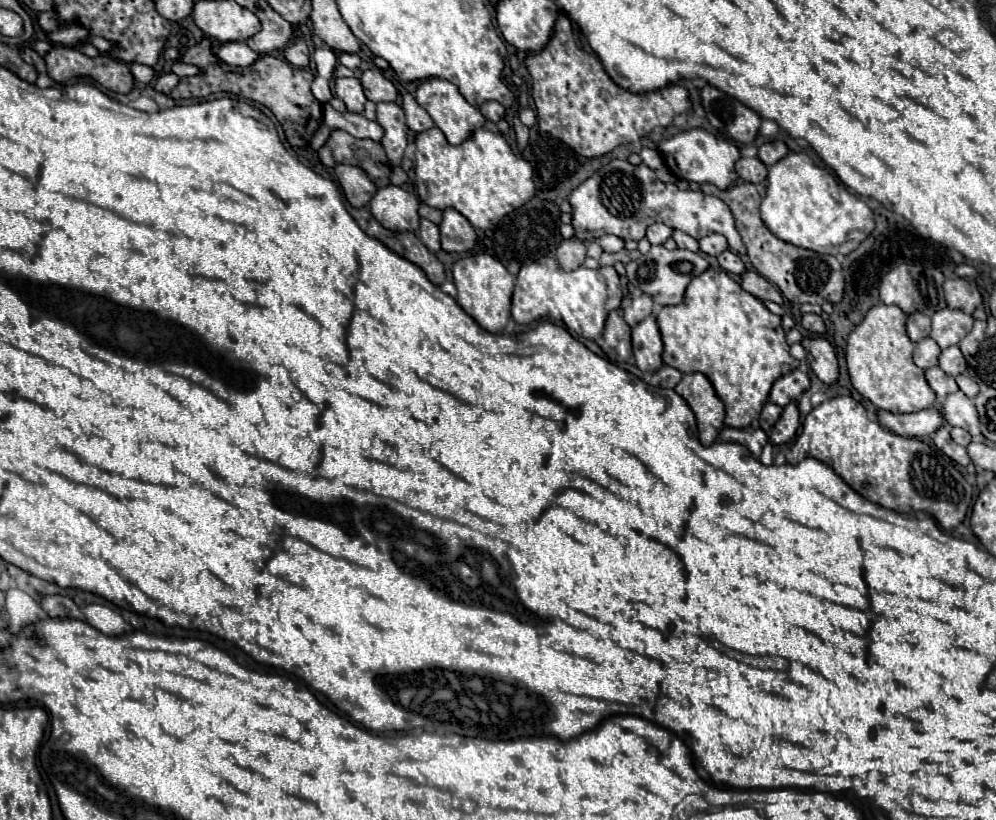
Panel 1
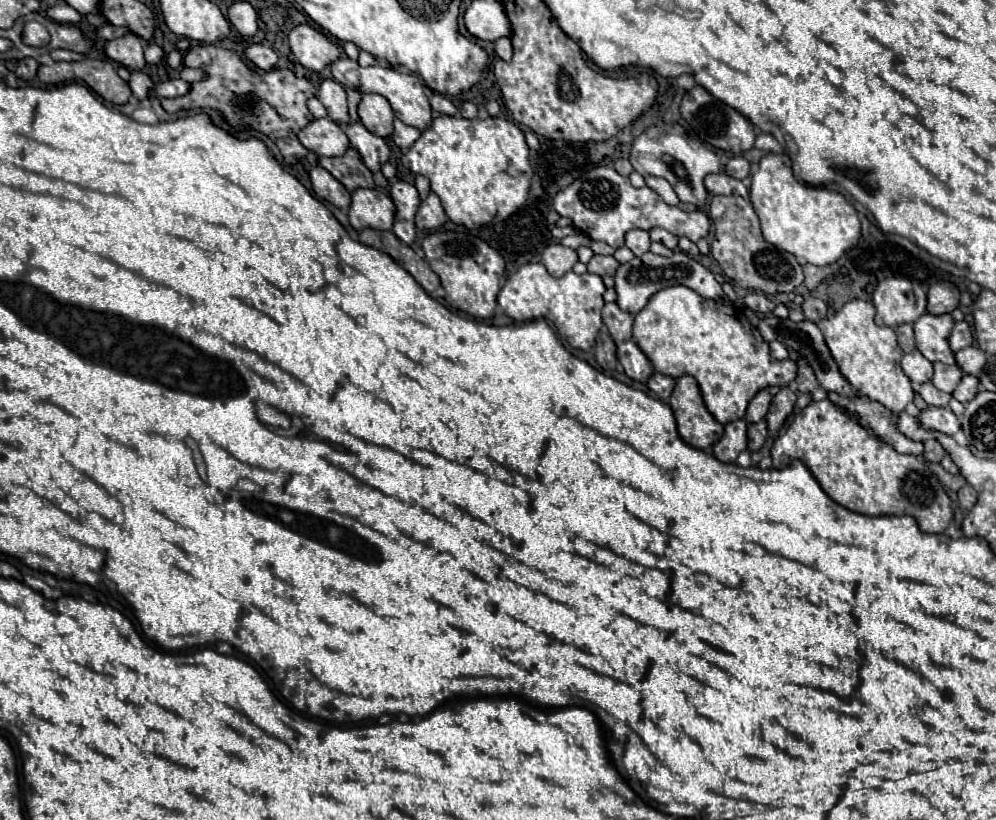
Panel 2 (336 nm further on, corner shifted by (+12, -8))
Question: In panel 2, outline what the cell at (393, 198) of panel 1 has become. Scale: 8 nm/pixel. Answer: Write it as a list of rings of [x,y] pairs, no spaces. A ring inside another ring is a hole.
[[[357,189],[351,195],[349,223],[353,229],[377,229],[389,231],[393,227],[395,203],[393,199],[377,189]]]

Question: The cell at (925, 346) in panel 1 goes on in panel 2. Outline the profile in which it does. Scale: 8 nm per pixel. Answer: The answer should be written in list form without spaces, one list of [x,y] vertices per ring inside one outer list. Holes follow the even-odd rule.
[[[917,349],[903,355],[901,367],[903,367],[905,375],[907,375],[913,383],[925,383],[925,381],[931,381],[933,365],[931,365],[931,361],[927,361]]]

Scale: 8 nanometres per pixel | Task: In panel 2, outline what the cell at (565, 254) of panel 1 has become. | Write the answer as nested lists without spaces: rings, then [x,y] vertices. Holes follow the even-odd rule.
[[[561,243],[549,245],[543,255],[541,255],[541,263],[545,265],[545,269],[555,275],[555,277],[563,277],[567,271],[573,269],[573,265],[577,263],[577,253]]]

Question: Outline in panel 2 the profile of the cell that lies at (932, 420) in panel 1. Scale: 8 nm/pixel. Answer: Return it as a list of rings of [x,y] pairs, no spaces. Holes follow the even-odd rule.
[[[927,407],[919,415],[919,425],[929,431],[939,431],[945,435],[955,435],[959,431],[959,421],[949,407]]]

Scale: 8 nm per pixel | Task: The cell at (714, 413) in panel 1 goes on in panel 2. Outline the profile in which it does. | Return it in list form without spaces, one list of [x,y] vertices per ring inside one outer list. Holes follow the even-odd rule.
[[[691,375],[677,379],[669,405],[675,413],[681,439],[691,447],[709,449],[723,435],[723,425],[707,411],[699,385]]]

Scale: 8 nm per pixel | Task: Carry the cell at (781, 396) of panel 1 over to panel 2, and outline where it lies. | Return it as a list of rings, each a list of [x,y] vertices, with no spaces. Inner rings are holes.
[[[767,387],[767,389],[759,391],[759,393],[755,395],[755,399],[751,399],[751,403],[749,403],[749,407],[747,407],[747,415],[745,415],[745,419],[747,419],[749,423],[757,423],[757,421],[765,419],[767,411],[769,411],[769,405],[771,405],[771,399],[775,397],[777,389],[779,389],[779,387]]]

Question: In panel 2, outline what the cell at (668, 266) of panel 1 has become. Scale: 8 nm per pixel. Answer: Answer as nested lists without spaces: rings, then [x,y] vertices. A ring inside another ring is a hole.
[[[647,251],[645,255],[635,257],[629,263],[621,263],[613,279],[615,279],[615,291],[617,291],[617,305],[631,315],[639,313],[657,291],[661,291],[665,287],[673,287],[673,285],[685,285],[685,287],[693,289],[695,293],[699,293],[701,297],[719,299],[719,301],[729,303],[721,285],[715,281],[713,273],[709,269],[705,269],[701,263],[697,263],[695,259],[691,259],[689,255],[685,255],[683,251],[673,251],[671,257],[663,257],[663,255],[655,255],[655,253]]]

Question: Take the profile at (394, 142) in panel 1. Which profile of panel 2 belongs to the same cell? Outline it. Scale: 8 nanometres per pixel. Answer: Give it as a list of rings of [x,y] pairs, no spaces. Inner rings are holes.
[[[351,123],[345,133],[347,133],[351,145],[359,151],[363,163],[365,163],[373,173],[379,171],[381,165],[389,161],[391,151],[389,151],[385,139],[373,135],[363,123]]]

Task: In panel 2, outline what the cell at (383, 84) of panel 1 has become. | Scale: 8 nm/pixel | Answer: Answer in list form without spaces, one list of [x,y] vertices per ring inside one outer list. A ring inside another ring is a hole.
[[[363,93],[361,103],[359,103],[359,117],[361,123],[379,137],[389,137],[393,133],[393,111],[387,99],[383,95],[375,93]]]

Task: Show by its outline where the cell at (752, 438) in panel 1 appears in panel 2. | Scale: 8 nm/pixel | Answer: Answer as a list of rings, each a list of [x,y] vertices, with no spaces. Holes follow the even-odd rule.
[[[737,419],[725,425],[723,437],[713,445],[713,455],[723,463],[737,461],[737,455],[747,449],[747,423]]]

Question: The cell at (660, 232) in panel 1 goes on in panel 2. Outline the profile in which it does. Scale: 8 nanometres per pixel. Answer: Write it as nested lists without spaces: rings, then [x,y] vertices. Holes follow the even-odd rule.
[[[633,229],[625,235],[625,247],[629,247],[637,257],[647,253],[649,247],[651,247],[651,239],[649,239],[649,233],[643,231],[643,229]]]

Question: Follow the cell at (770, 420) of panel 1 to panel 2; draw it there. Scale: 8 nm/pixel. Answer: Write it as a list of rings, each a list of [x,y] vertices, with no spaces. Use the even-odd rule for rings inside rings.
[[[759,421],[759,423],[751,423],[749,429],[747,429],[747,437],[749,437],[749,443],[747,443],[747,449],[753,453],[753,451],[759,451],[765,443],[765,437],[767,437],[767,423],[765,421]]]

